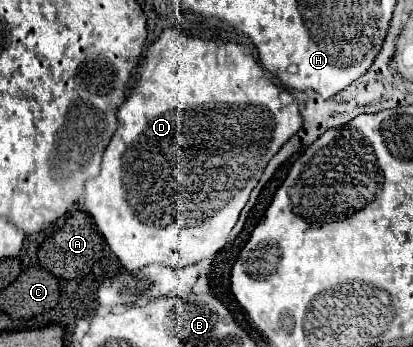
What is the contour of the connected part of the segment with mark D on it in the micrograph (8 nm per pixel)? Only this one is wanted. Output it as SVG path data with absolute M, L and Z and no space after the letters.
M164 30L164 34L148 48L144 62L140 64L138 80L132 88L132 94L118 108L118 114L120 114L118 128L112 136L112 142L108 144L108 148L104 152L100 174L86 182L84 210L94 218L96 226L102 232L102 236L106 238L110 250L118 256L118 260L122 262L122 266L126 270L138 270L138 268L144 268L150 264L162 264L162 266L182 270L182 268L196 264L204 258L214 258L226 246L228 234L232 232L232 228L240 216L240 210L248 202L248 196L250 196L252 188L258 184L266 164L282 148L282 144L292 134L296 134L298 128L302 126L302 116L298 112L296 98L284 86L276 86L264 74L260 64L250 54L246 54L242 44L238 44L238 42L226 44L226 56L218 56L216 50L218 50L216 42L200 40L200 38L184 38L174 30L172 32Z

